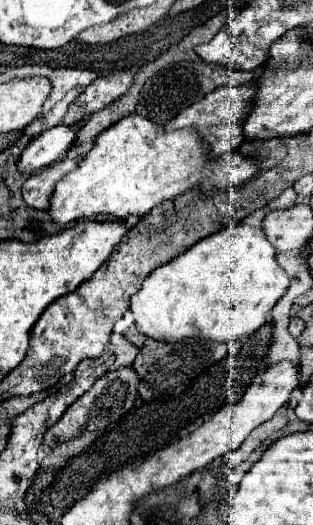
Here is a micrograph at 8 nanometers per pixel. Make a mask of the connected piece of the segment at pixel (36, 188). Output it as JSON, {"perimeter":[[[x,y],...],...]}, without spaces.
{"perimeter":[[[67,157],[63,161],[57,161],[37,173],[33,173],[23,183],[23,199],[29,207],[35,209],[47,209],[51,203],[51,195],[55,191],[55,183],[61,181],[69,171],[73,171],[83,157]]]}

